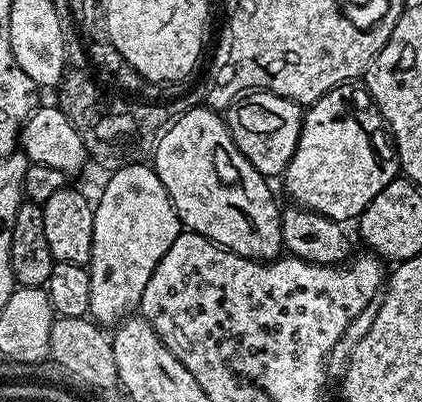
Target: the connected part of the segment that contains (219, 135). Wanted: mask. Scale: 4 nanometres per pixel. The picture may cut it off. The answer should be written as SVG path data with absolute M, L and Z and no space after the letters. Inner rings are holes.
M197 107L186 111L168 128L156 145L154 168L162 187L172 200L172 206L180 217L180 224L185 230L201 233L209 241L223 245L225 249L247 257L253 261L274 261L284 249L282 227L280 226L281 206L276 206L272 198L269 178L256 168L238 151L232 142L225 118L215 109Z

